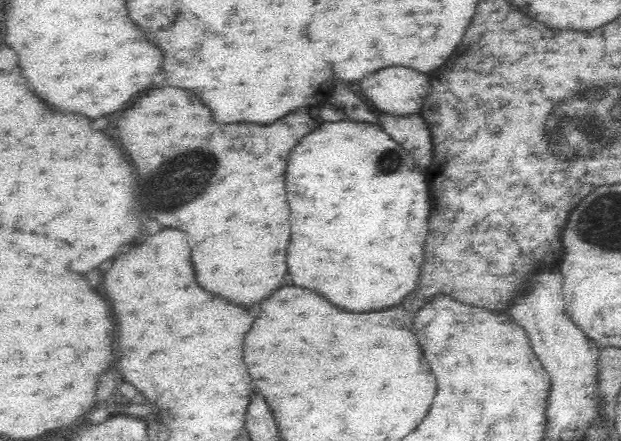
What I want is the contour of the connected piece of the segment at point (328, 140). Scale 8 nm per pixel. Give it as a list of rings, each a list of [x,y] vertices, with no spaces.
[[[340,120],[340,122],[324,122],[320,128],[306,134],[294,148],[288,158],[286,166],[286,198],[290,206],[290,222],[292,222],[292,240],[288,246],[288,272],[292,276],[294,286],[302,286],[308,290],[314,290],[322,294],[330,304],[350,310],[350,312],[372,312],[372,310],[384,310],[394,304],[398,304],[408,292],[412,292],[418,284],[418,272],[422,264],[422,250],[424,250],[424,238],[428,234],[428,218],[430,218],[430,204],[426,194],[426,180],[424,176],[416,176],[414,158],[400,148],[388,133],[380,126],[368,124],[368,122],[352,122],[352,120]]]

